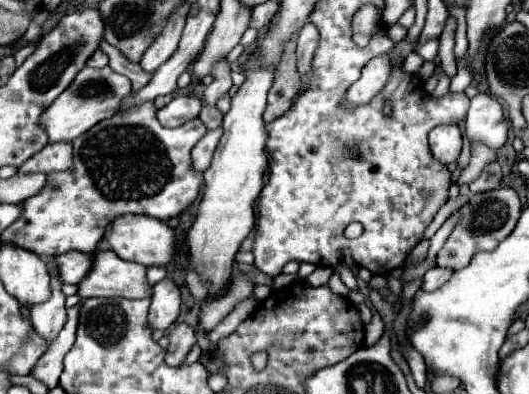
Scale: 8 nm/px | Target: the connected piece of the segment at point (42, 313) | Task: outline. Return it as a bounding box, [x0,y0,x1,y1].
[30,271,66,347]

